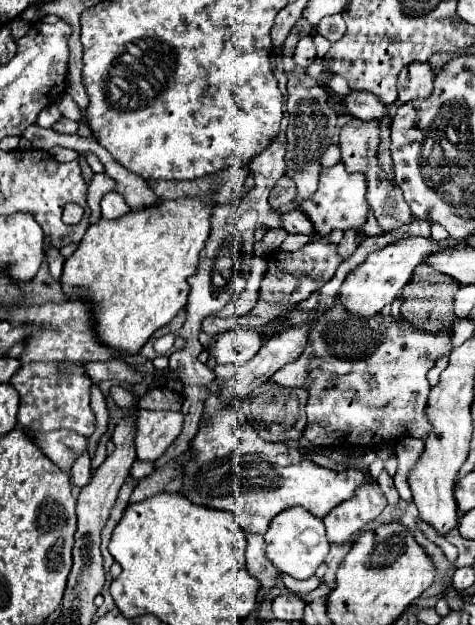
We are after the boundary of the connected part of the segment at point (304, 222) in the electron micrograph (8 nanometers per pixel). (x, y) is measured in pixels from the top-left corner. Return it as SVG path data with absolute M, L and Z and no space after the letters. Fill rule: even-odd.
M293 208L281 216L281 228L287 230L289 234L315 236L313 226L309 226L309 218L305 218L305 214L301 214L301 210L297 210L297 208Z

